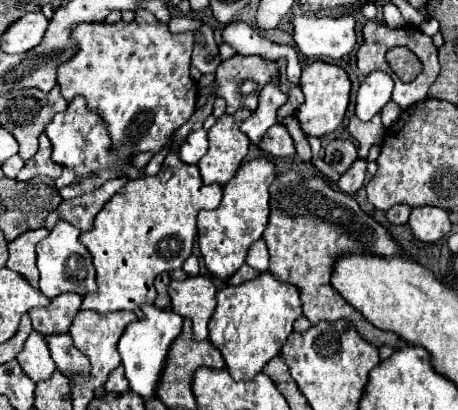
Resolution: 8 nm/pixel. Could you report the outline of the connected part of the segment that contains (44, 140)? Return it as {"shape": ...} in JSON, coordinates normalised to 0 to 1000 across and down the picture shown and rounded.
{"shape":[[[100,324],[87,329],[87,363],[83,373],[57,393],[52,412],[39,422],[39,441],[61,441],[79,427],[105,427],[114,437],[127,437],[135,422],[135,407],[114,393],[114,354]]]}

